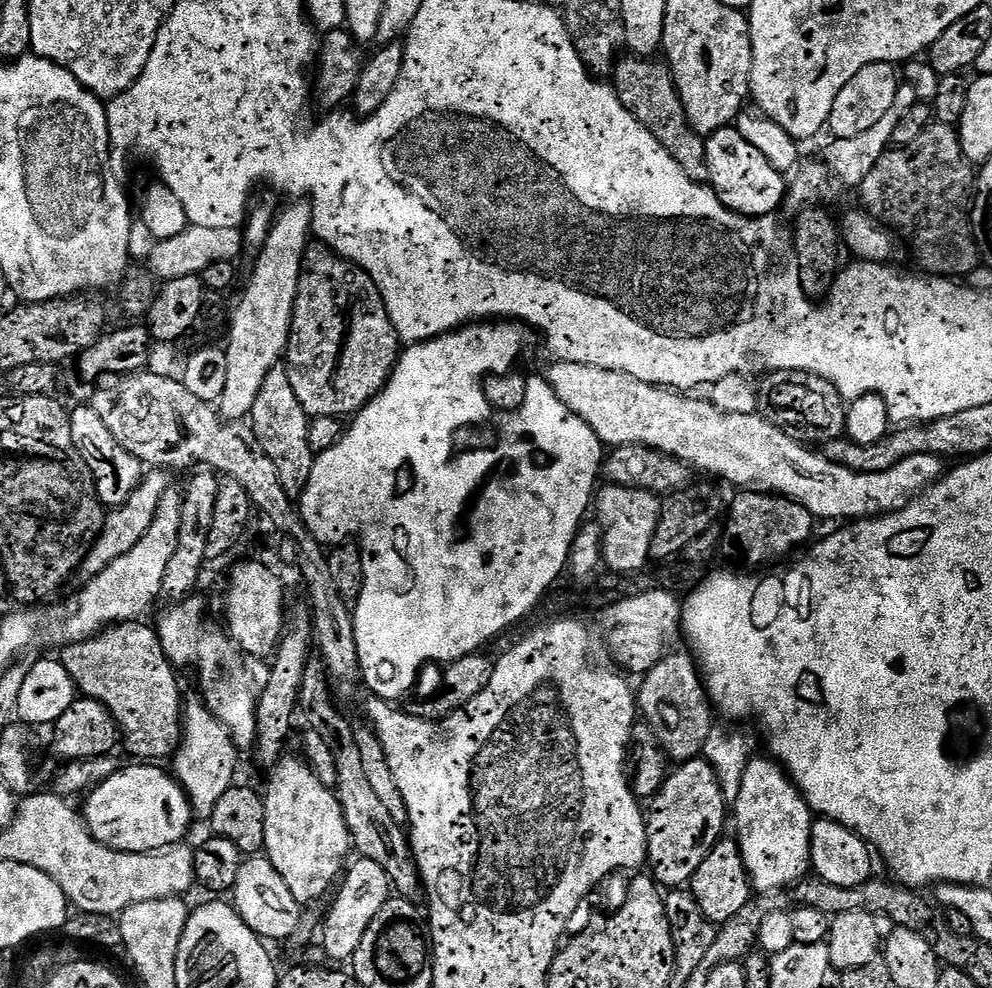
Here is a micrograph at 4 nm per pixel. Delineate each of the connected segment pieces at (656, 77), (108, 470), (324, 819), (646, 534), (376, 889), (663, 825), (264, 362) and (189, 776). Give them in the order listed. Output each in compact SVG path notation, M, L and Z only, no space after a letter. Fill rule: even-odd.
M625 55L617 59L615 69L610 77L610 83L616 89L616 96L638 118L650 134L682 166L686 178L695 184L708 184L708 167L706 166L706 150L704 149L705 137L695 132L686 118L686 110L682 106L682 98L676 89L676 83L667 63L656 58L643 56ZM625 59L625 60L624 60Z
M90 406L71 409L70 434L74 434L74 446L78 446L78 454L82 454L82 462L90 466L100 503L109 509L119 508L121 504L125 504L134 494L134 490L144 482L145 465L129 454L120 445L118 438L110 434L110 430L106 430L102 418L98 418L98 414Z
M281 759L280 763L275 765L276 774L268 784L268 792L263 793L266 810L264 852L274 870L282 874L286 886L290 886L290 894L294 894L294 898L300 901L301 905L308 906L311 900L320 900L328 891L329 895L337 887L349 859L350 837L344 811L335 791L329 785L328 788L324 785L325 781L316 775L311 763L303 764L300 760L288 759Z
M605 483L594 496L594 520L602 533L602 560L612 574L631 574L649 567L654 530L660 521L661 497L641 488Z
M363 858L353 859L347 865L338 887L335 889L332 906L328 910L328 917L324 920L324 941L322 947L324 955L329 961L351 961L352 956L358 950L362 937L366 935L366 929L378 910L386 906L386 902L393 895L392 883L386 878L386 870L378 866L378 862L370 862ZM353 863L353 864L352 864Z
M704 758L685 760L669 771L666 782L656 791L646 808L646 842L648 843L647 867L657 885L668 890L676 890L687 885L692 876L706 862L706 854L725 835L724 819L730 816L729 801L724 798L724 791L718 782L718 774L714 774L712 764Z
M292 204L279 213L264 247L259 249L252 277L244 288L230 316L226 343L226 390L222 390L218 411L229 422L251 417L254 400L266 374L281 363L288 351L288 335L292 329L292 311L298 294L298 282L304 265L304 255L310 247L312 205ZM232 326L232 329L230 329Z
M197 698L189 704L187 701L182 708L182 739L174 753L174 775L184 787L184 793L191 800L192 811L197 817L211 817L214 806L218 806L218 798L222 798L222 794L233 787L236 755L236 743L232 741L232 733L228 731L224 721L214 715L203 699Z

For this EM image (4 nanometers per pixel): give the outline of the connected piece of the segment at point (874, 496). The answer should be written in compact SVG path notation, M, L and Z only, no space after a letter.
M565 360L552 362L548 372L546 371L546 379L569 412L586 421L606 446L621 448L623 444L640 444L644 448L653 448L667 456L673 456L675 460L680 460L693 469L701 468L712 476L721 476L722 479L737 484L737 489L785 496L788 500L806 506L806 510L810 510L813 517L819 519L821 516L824 520L855 522L873 516L883 516L885 512L896 512L927 492L946 471L945 461L941 457L914 454L898 462L898 466L890 470L855 472L846 466L830 462L819 451L790 438L778 426L774 426L759 414L726 413L716 408L711 399L691 400L688 397L691 395L647 384L630 374L602 370L598 366L586 366Z

